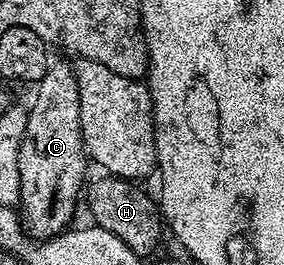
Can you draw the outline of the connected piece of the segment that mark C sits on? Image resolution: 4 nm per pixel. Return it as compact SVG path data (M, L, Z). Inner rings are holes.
M70 62L55 63L48 66L34 88L35 100L29 103L27 112L27 128L19 154L19 176L21 177L21 193L18 206L24 229L35 240L52 239L72 226L71 218L75 215L75 206L80 206L81 196L85 191L83 174L89 168L87 151L83 147L81 133L81 93L77 93L77 77L75 68Z

